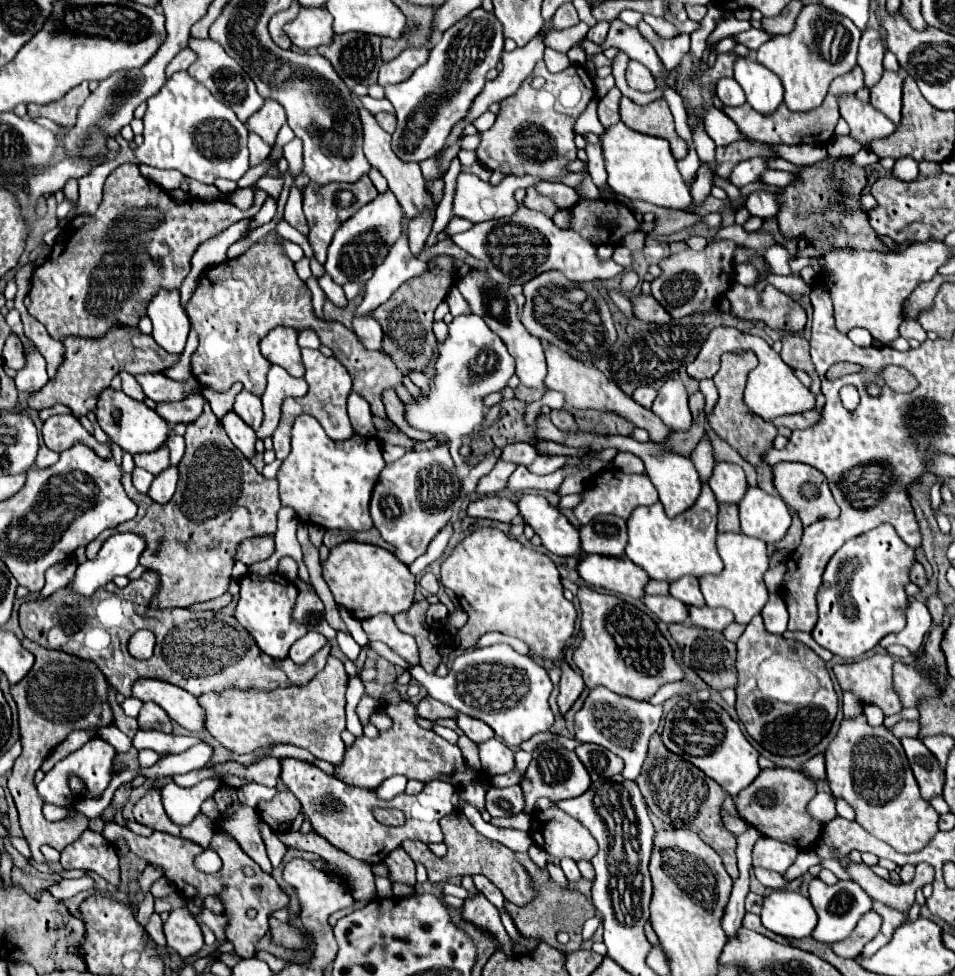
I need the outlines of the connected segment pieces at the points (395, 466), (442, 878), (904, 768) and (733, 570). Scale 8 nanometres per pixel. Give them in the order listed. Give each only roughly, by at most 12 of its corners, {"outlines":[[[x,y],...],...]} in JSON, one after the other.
{"outlines":[[[448,446],[386,464],[370,516],[410,566],[460,496]],[[462,814],[440,820],[446,858],[426,844],[401,847],[430,882],[484,874],[506,900],[534,898],[512,850],[488,840]],[[864,714],[824,756],[832,794],[902,854],[936,836],[902,744]],[[718,534],[724,572],[702,576],[706,606],[748,624],[768,602],[766,544]]]}

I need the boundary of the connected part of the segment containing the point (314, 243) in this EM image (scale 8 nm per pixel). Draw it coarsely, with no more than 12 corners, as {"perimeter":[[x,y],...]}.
{"perimeter":[[308,184],[304,214],[320,264],[334,232],[378,190],[354,184]]}

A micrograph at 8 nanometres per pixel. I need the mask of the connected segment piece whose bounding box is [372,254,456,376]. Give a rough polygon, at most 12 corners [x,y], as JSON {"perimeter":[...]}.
{"perimeter":[[452,256],[428,260],[374,318],[404,376],[436,350],[434,310],[456,282]]}

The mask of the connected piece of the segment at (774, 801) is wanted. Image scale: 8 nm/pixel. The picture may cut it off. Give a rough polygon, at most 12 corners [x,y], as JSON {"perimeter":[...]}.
{"perimeter":[[766,768],[734,796],[762,836],[814,848],[806,814],[816,784],[800,770]]}

